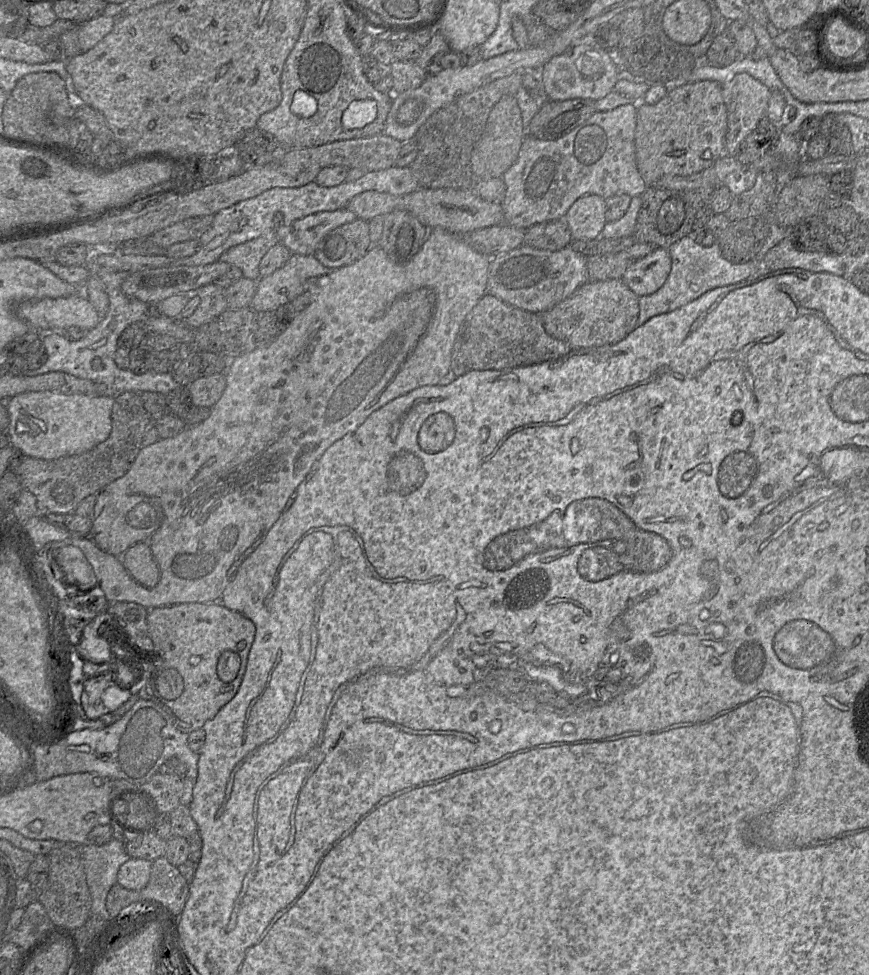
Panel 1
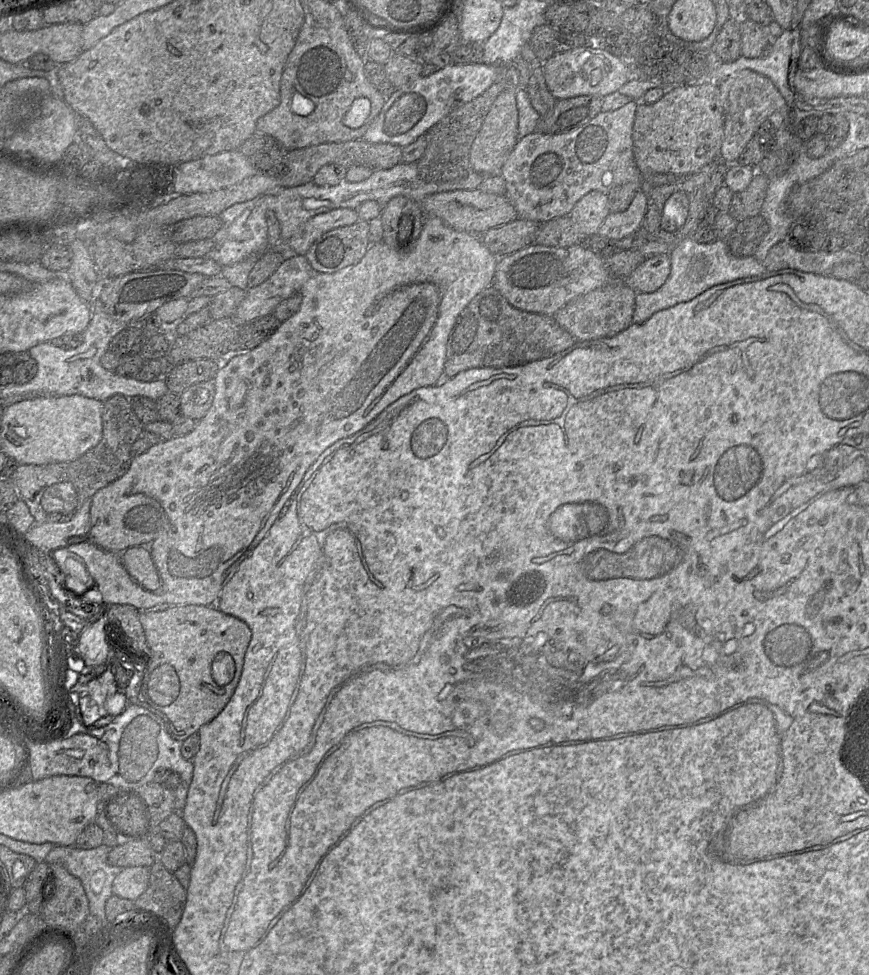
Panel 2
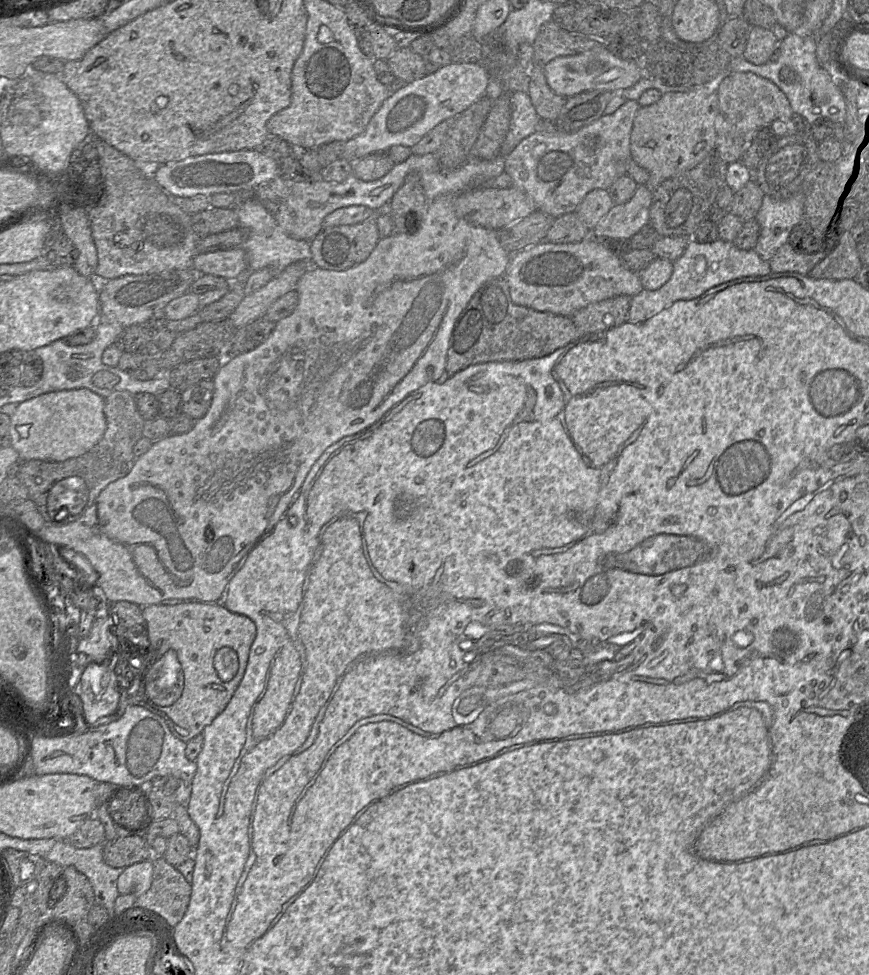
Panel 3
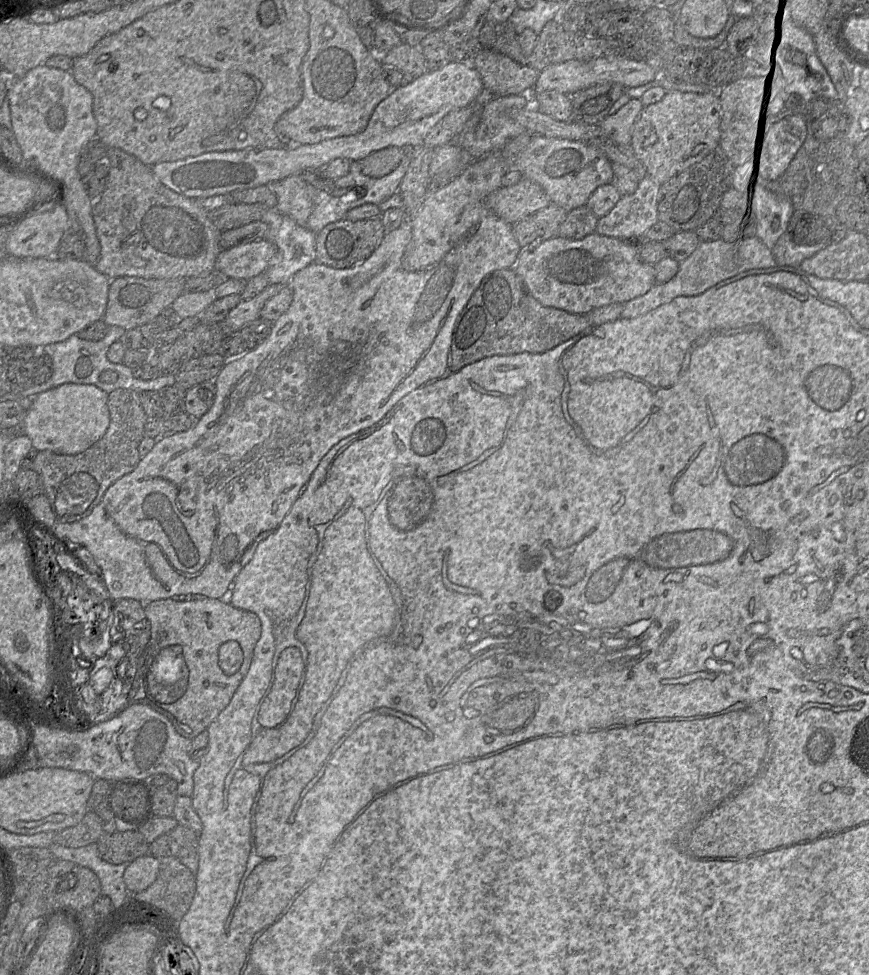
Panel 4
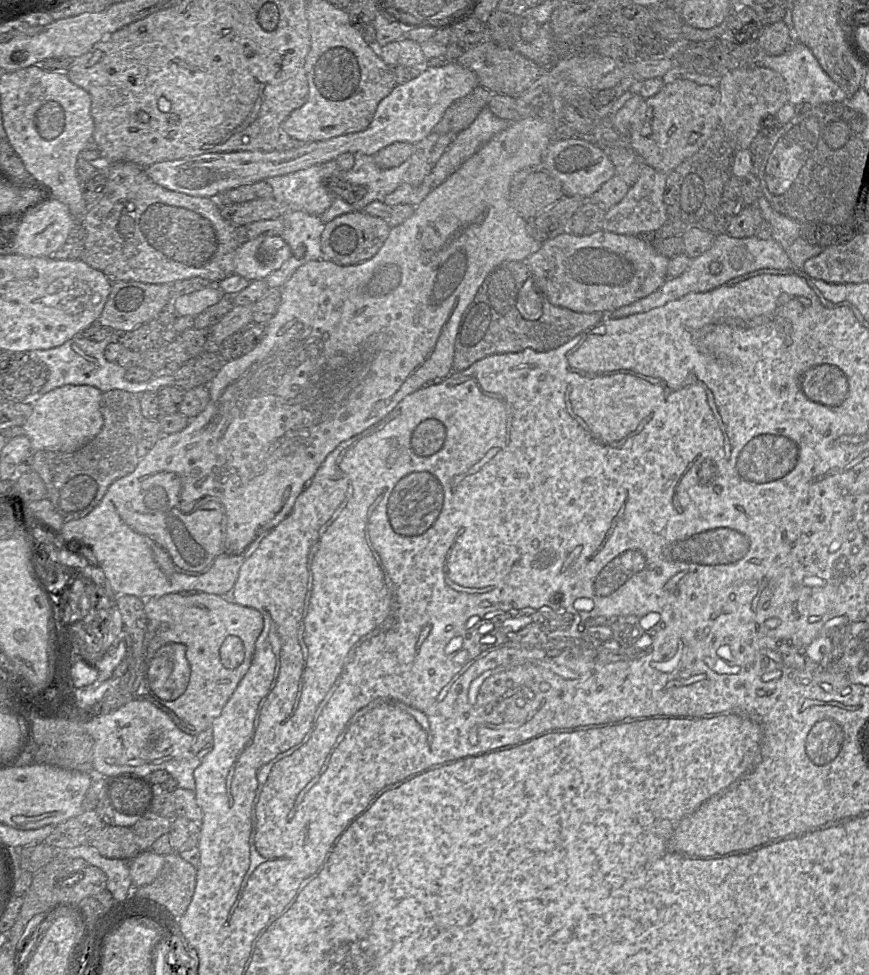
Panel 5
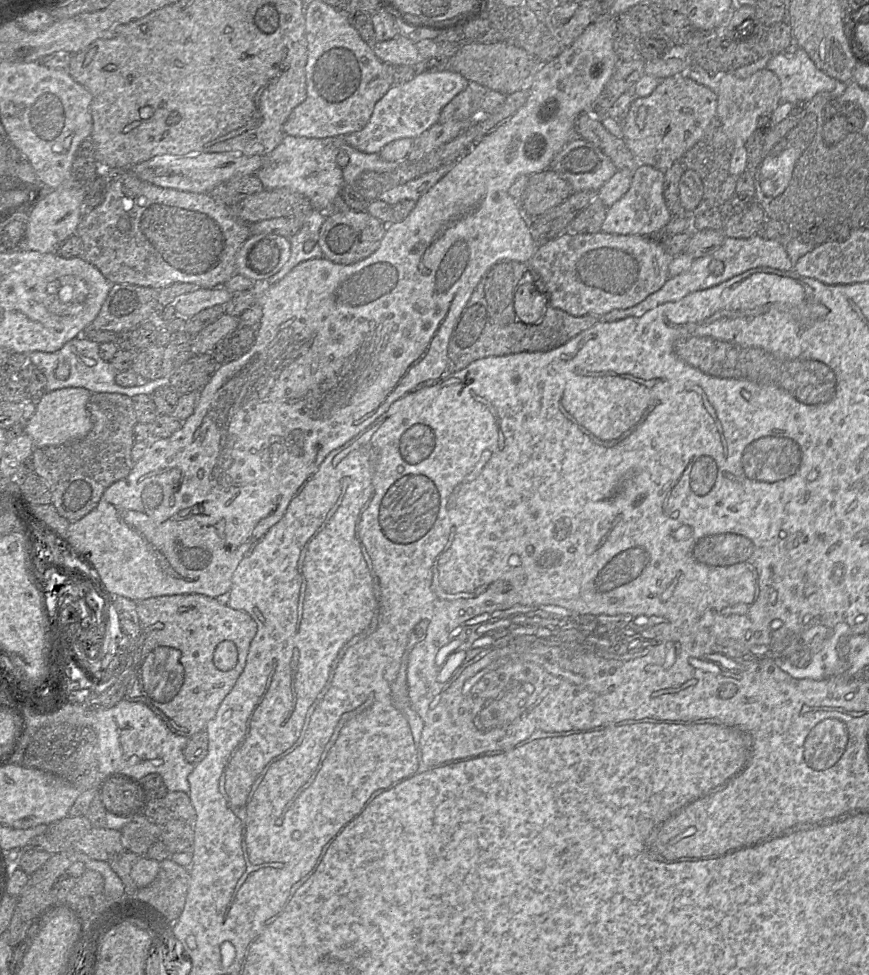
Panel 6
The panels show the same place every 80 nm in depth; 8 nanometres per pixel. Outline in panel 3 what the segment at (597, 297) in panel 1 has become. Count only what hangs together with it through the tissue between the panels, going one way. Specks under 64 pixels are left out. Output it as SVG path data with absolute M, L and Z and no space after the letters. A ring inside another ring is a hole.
M619 295L591 303L569 316L582 334L605 331L628 321L631 297Z

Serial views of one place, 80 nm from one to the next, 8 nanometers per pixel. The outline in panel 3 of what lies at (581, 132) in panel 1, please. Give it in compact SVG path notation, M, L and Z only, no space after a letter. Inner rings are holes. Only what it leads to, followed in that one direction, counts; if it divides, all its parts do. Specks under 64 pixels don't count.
M627 100L614 113L603 115L591 124L574 132L534 132L524 138L505 157L504 171L513 180L513 186L524 191L534 202L538 211L553 217L575 212L586 194L594 189L608 188L626 174L627 159L631 158L630 138L635 115L640 108L636 100Z

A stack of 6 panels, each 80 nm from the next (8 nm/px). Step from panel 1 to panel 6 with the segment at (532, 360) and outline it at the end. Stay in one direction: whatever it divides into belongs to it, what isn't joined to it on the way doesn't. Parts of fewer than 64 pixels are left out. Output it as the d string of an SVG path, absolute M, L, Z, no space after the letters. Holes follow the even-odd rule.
M498 261L481 278L453 331L446 373L455 373L487 356L549 351L598 323L600 316L573 316L552 307L538 274L529 263Z

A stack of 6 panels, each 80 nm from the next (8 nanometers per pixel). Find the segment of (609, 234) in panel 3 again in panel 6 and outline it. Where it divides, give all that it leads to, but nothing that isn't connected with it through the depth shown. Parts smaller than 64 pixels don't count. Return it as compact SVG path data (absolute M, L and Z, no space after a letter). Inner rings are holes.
M639 164L633 172L629 190L608 208L601 232L639 236L662 232L672 218L664 199L664 173Z

